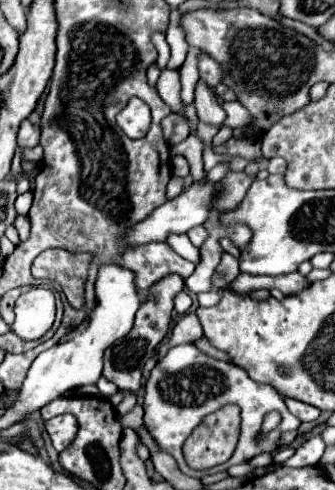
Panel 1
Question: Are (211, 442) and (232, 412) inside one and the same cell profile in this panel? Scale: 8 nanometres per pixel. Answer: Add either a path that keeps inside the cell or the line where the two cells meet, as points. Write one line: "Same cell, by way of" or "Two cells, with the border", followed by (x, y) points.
Same cell, by way of (218, 444), (220, 435)

